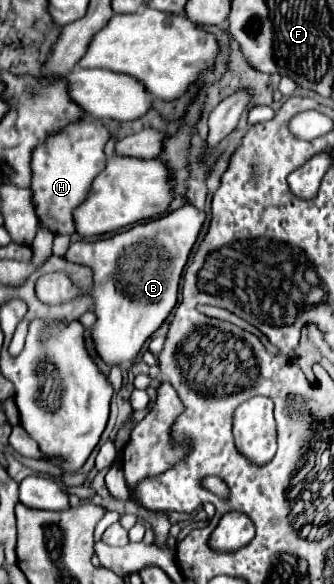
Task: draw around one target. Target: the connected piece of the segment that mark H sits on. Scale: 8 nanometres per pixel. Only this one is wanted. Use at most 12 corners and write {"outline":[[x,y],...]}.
{"outline":[[102,120],[68,124],[32,156],[34,208],[76,236],[74,208],[106,166]]}

